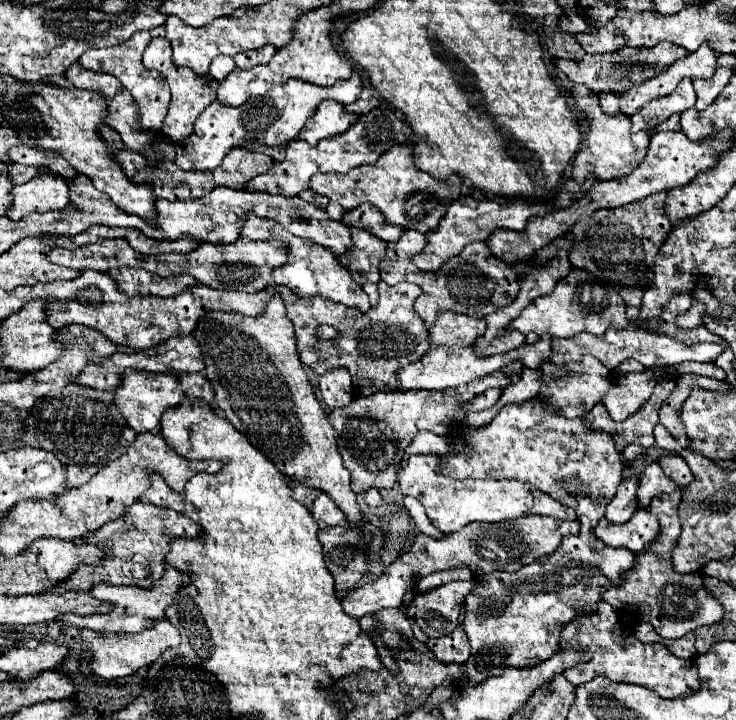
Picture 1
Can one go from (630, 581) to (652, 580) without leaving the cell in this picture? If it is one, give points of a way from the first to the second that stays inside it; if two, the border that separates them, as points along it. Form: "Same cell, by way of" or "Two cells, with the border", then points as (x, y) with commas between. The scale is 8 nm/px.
Same cell, by way of (632, 583)

